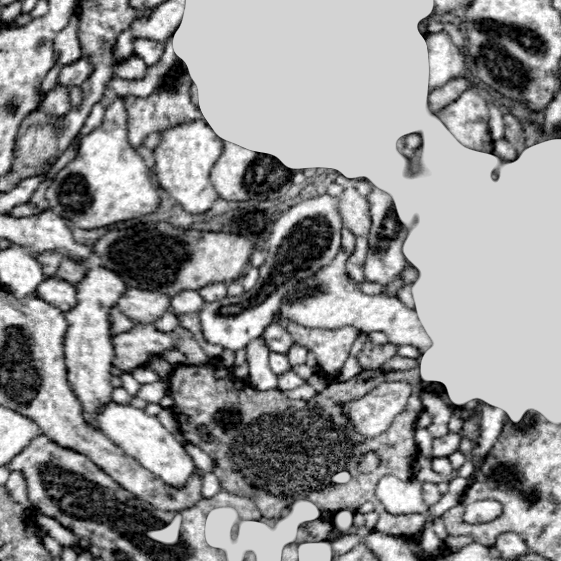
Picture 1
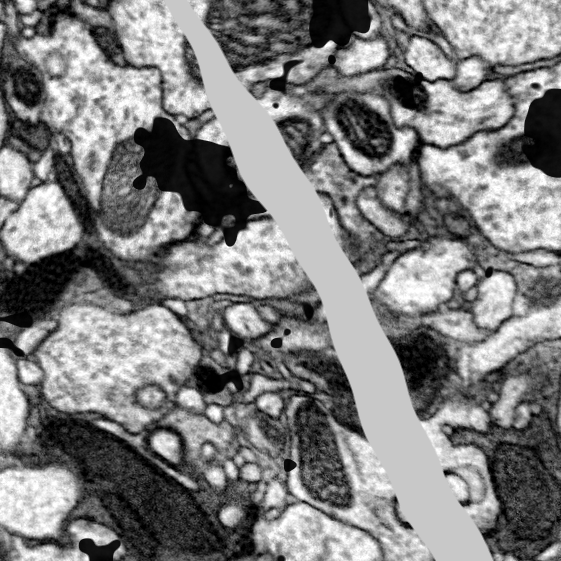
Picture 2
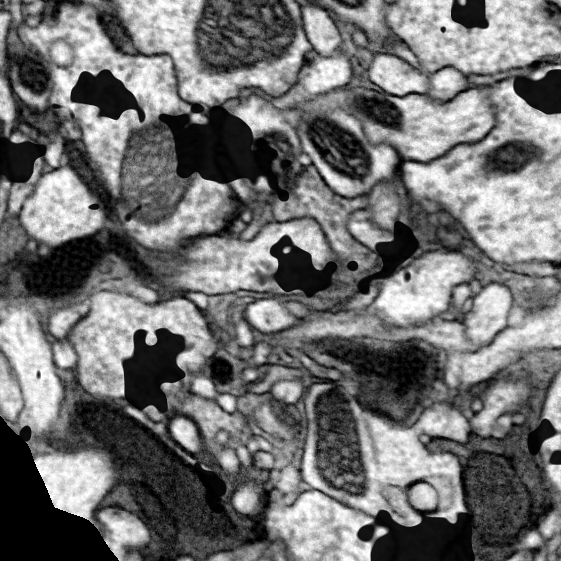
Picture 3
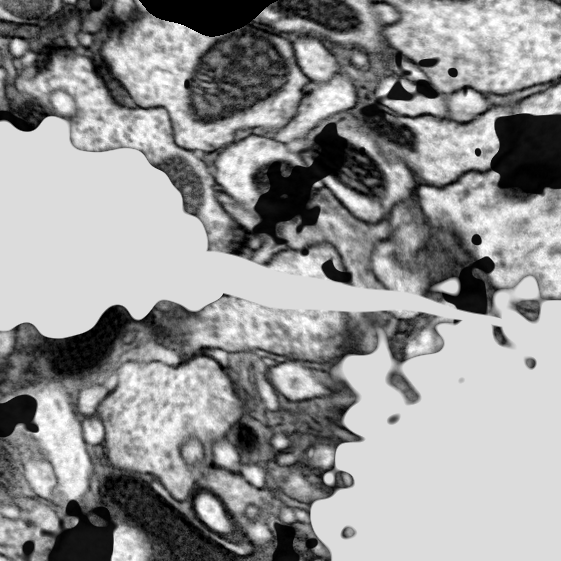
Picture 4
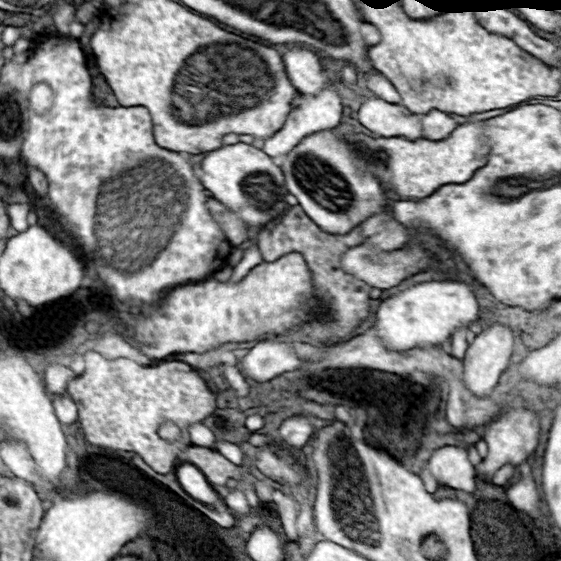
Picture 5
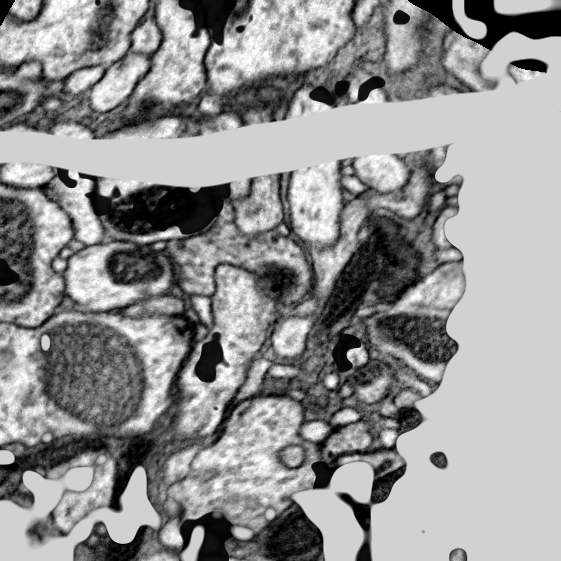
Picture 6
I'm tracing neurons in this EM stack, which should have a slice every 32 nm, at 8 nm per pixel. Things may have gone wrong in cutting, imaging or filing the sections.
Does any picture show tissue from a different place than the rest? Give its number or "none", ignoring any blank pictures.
1

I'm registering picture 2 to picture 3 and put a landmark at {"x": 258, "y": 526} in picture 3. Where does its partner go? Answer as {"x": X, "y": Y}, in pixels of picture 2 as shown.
{"x": 246, "y": 539}

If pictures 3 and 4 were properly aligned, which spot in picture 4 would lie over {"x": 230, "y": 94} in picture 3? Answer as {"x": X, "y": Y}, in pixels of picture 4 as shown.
{"x": 225, "y": 139}

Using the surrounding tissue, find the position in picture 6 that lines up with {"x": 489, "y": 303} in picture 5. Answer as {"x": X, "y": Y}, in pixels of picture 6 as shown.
{"x": 324, "y": 76}

